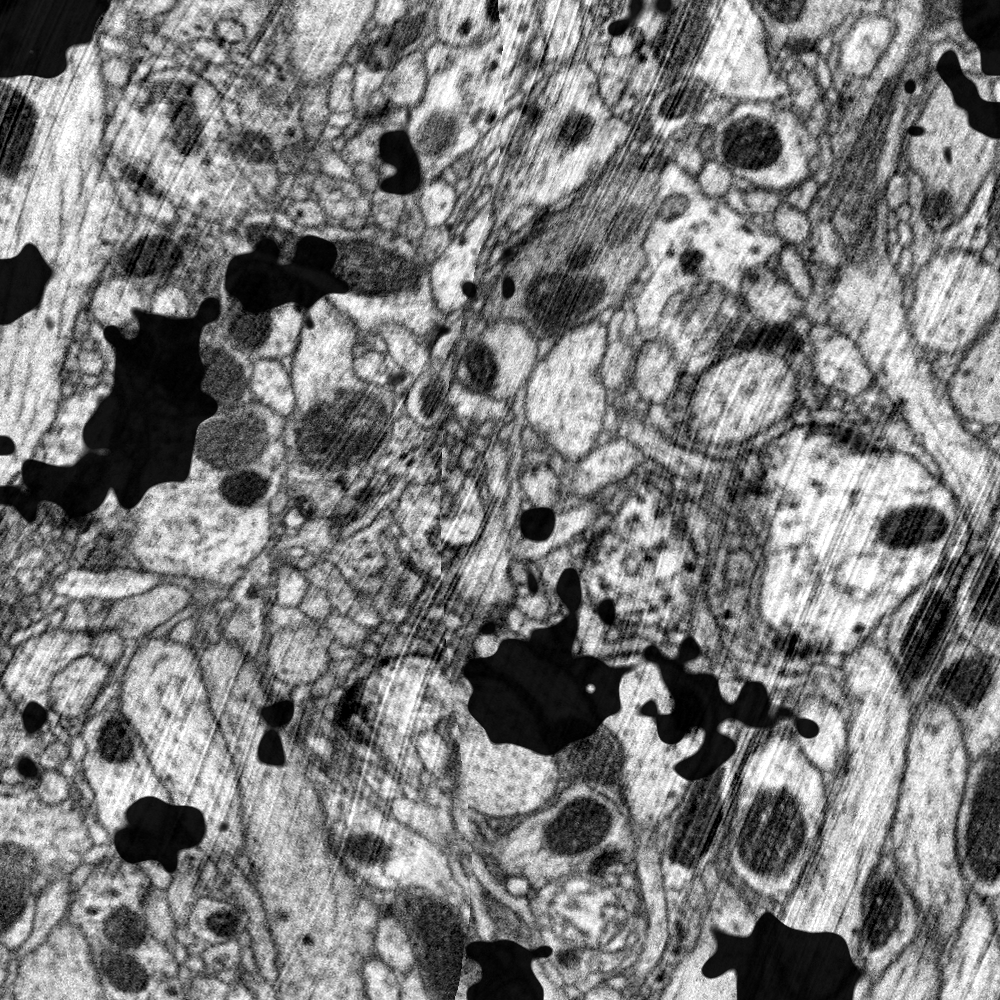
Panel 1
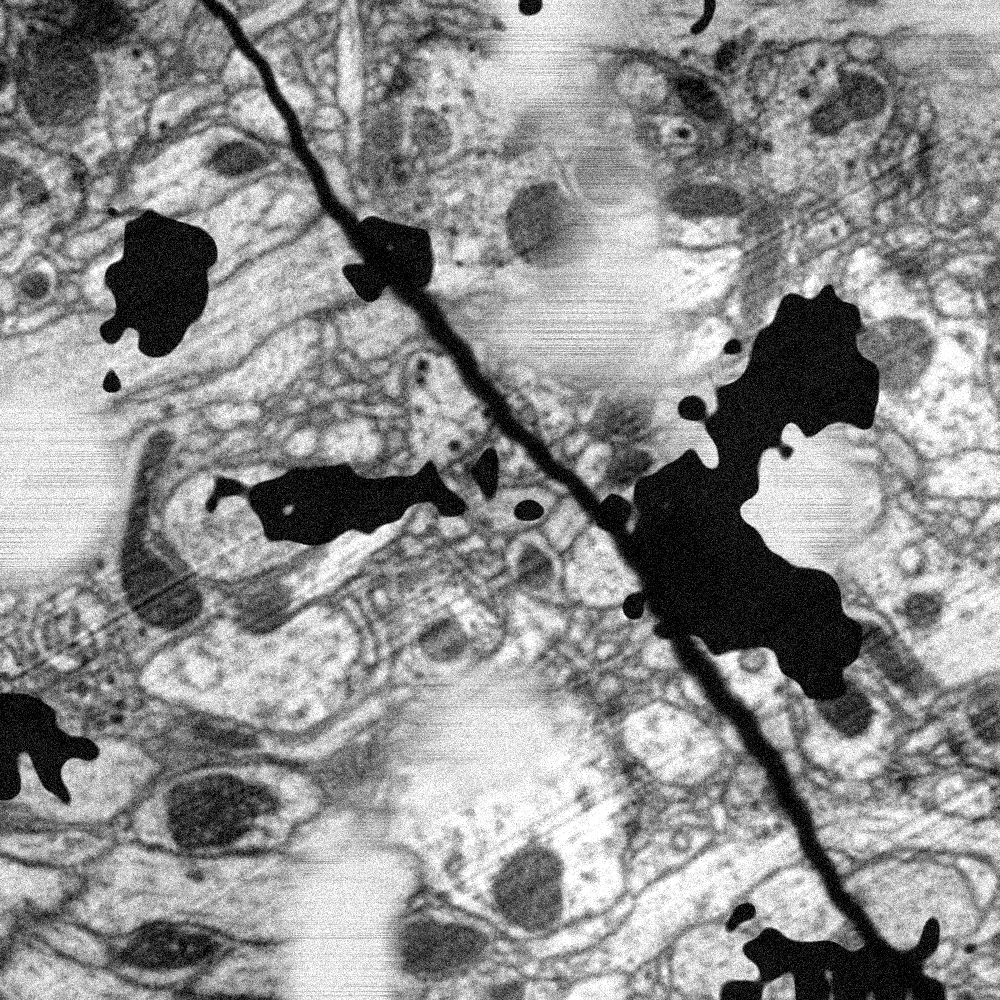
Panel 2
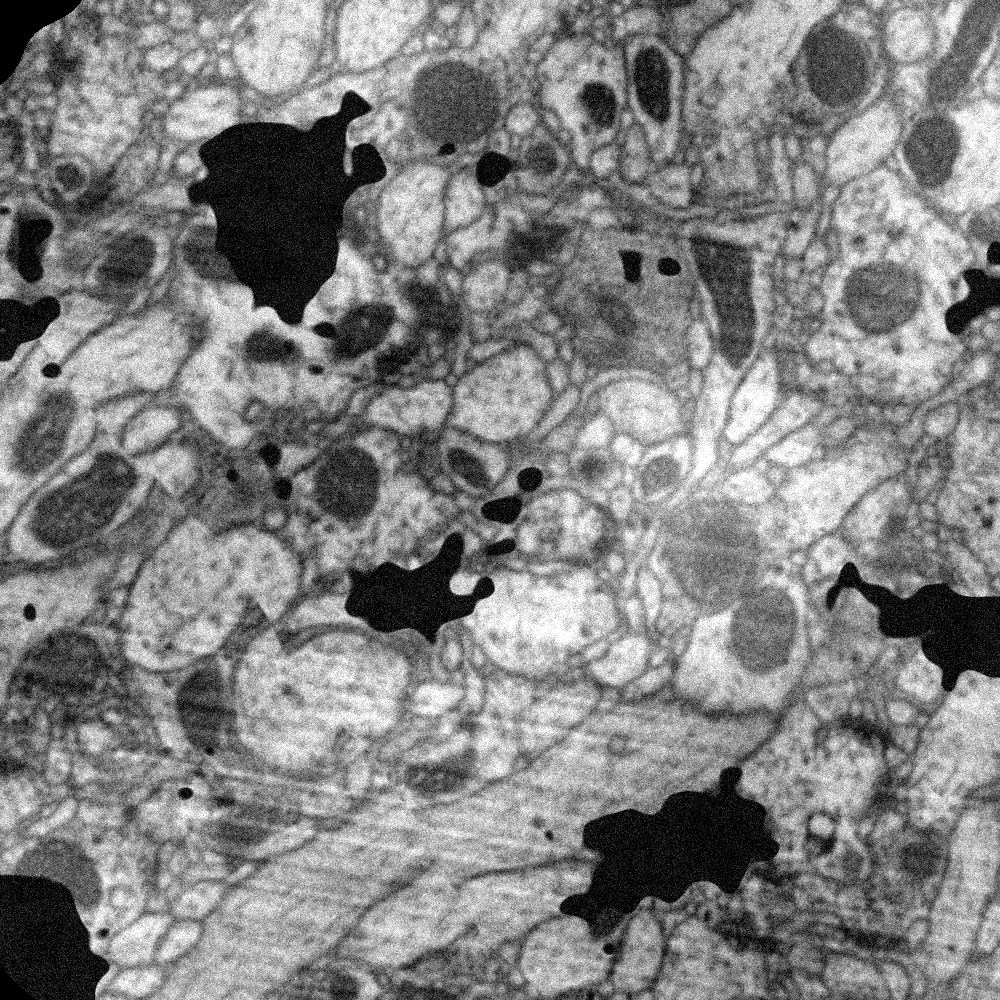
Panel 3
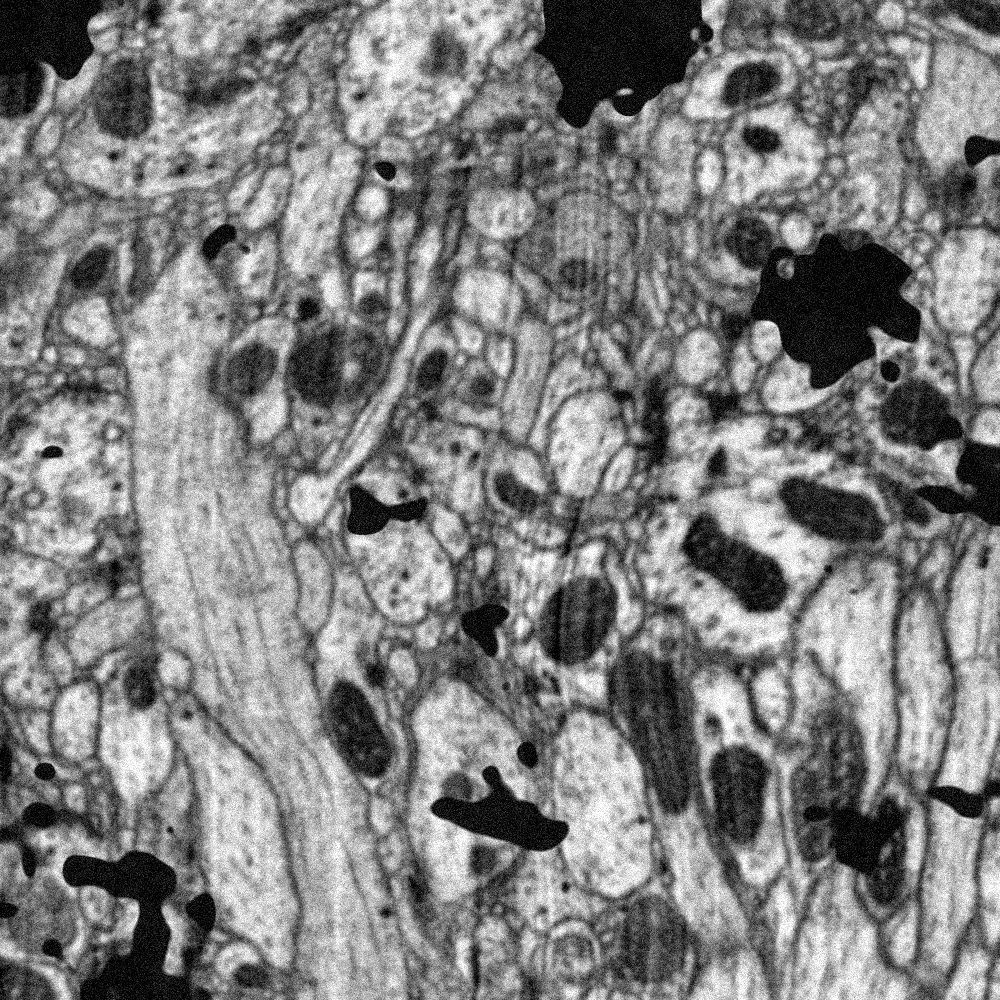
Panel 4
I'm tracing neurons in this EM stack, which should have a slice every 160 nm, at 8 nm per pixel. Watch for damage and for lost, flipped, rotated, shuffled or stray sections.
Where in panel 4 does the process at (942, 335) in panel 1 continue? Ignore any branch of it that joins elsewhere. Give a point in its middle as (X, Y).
(970, 268)

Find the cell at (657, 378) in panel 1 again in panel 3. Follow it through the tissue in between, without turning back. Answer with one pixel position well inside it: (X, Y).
(484, 287)

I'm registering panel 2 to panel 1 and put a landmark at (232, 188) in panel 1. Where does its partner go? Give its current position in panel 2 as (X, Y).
(800, 167)

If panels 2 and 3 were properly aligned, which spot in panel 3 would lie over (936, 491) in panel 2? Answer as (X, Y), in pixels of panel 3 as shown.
(806, 179)

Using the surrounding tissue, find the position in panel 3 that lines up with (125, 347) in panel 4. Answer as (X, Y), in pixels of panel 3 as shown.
(872, 672)

